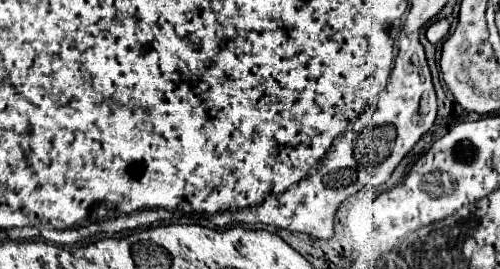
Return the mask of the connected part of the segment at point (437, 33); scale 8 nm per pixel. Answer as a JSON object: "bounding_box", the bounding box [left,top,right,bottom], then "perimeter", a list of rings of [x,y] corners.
{"bounding_box":[427,19,451,45],"perimeter":[[[439,19],[439,21],[431,23],[431,25],[429,25],[429,29],[427,29],[427,39],[429,39],[433,45],[435,45],[435,43],[439,43],[441,39],[445,39],[445,37],[447,37],[449,27],[451,27],[449,19]]]}

